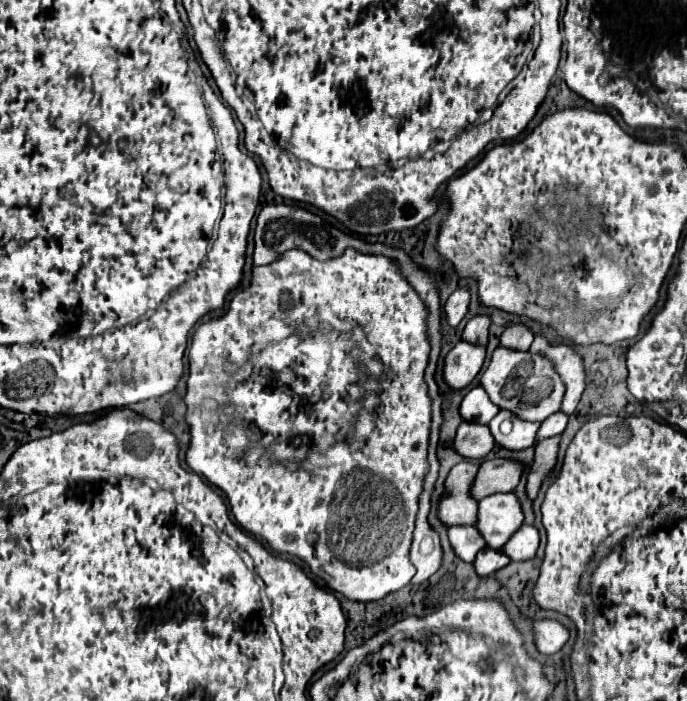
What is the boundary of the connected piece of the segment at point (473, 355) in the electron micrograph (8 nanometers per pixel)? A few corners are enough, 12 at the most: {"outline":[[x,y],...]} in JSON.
{"outline":[[458,342],[444,358],[444,382],[466,388],[486,348]]}

